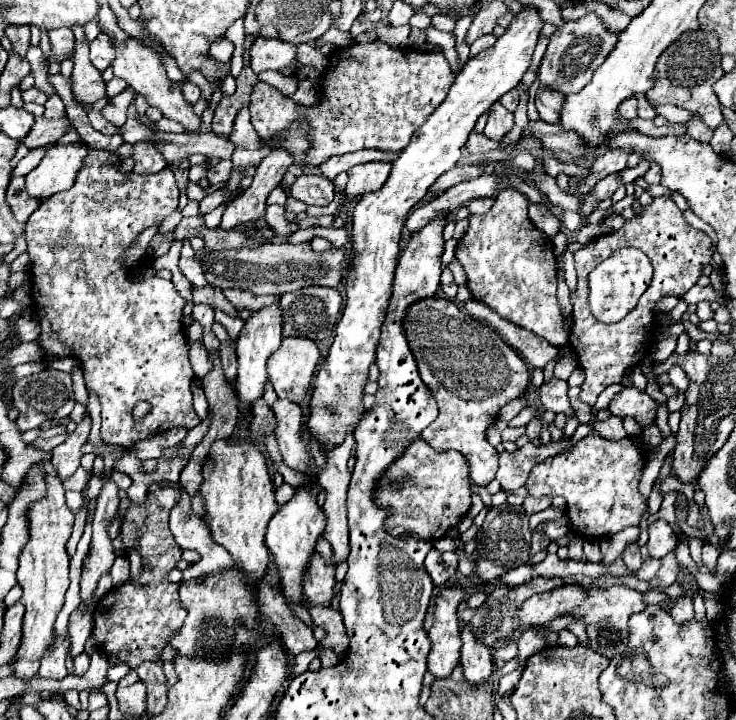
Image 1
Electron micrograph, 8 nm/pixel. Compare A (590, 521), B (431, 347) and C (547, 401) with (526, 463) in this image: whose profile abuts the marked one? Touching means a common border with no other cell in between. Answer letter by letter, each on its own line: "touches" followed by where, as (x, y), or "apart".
A: touches (540, 463)
B: touches (497, 466)
C: apart

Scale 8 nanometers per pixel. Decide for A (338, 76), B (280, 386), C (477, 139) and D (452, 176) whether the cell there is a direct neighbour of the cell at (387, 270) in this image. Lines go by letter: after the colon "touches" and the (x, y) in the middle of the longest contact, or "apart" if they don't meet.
A: touches (428, 117)
B: touches (312, 382)
C: touches (468, 137)
D: touches (439, 176)

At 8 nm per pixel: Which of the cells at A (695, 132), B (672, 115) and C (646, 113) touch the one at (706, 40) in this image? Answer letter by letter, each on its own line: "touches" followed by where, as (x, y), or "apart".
A: touches (707, 125)
B: touches (674, 105)
C: touches (647, 101)

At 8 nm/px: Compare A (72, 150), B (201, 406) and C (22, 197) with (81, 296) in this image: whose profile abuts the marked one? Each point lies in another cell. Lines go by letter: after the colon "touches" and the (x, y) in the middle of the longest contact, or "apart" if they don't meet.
A: touches (75, 178)
B: touches (192, 402)
C: touches (33, 212)

